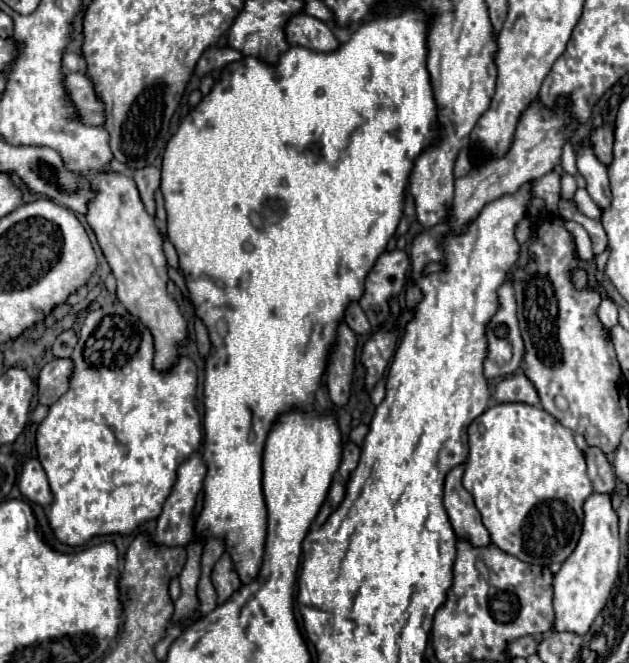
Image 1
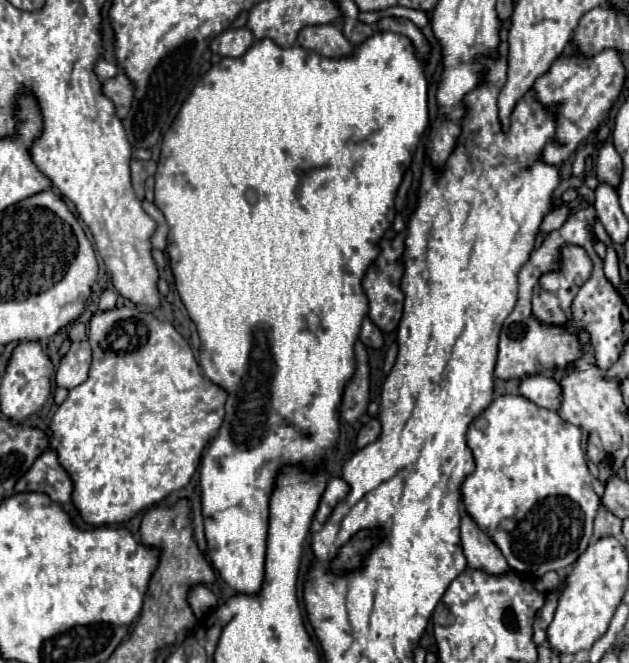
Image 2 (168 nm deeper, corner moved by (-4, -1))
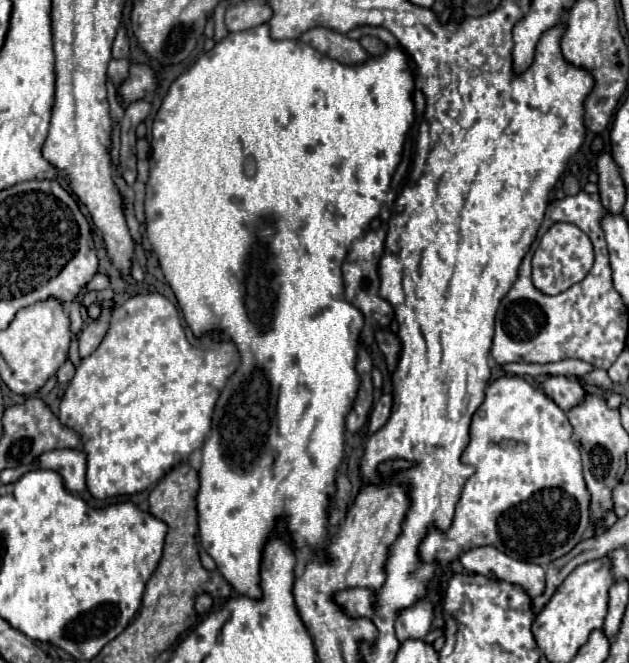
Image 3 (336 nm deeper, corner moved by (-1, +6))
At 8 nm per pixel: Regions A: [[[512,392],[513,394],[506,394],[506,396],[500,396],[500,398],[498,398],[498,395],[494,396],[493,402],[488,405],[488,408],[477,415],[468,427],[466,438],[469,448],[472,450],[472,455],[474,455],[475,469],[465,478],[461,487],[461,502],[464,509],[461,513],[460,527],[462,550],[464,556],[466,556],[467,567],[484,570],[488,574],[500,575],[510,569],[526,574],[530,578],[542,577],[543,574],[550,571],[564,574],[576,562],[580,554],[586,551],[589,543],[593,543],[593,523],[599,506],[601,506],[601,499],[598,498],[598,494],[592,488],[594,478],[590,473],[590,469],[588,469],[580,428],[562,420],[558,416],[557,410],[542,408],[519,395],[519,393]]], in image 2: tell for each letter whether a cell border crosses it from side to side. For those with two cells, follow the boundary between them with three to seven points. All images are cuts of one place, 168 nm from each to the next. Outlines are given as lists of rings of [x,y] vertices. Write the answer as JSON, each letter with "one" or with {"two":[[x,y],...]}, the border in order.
{"A":{"two":[[464,509],[495,543],[506,563],[511,568]]}}

